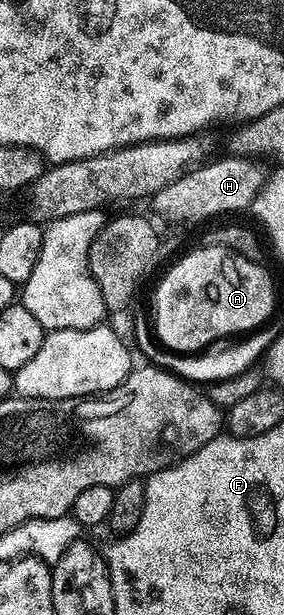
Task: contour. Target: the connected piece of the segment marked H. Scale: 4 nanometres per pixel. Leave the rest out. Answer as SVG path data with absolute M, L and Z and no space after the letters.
M226 157L204 162L182 175L173 185L165 185L149 200L149 206L163 219L171 223L199 223L226 211L247 211L255 194L263 188L265 171L260 164L242 157Z

